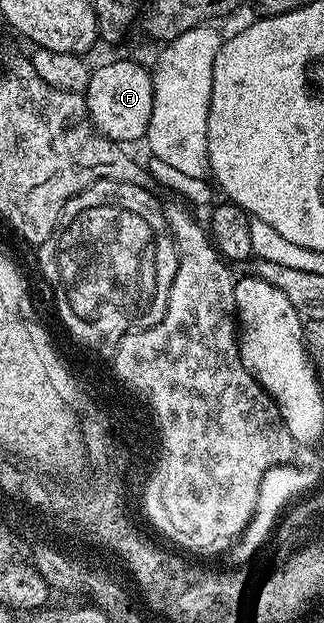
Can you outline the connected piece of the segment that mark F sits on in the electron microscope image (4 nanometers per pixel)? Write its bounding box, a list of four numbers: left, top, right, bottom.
[84,62,154,144]

